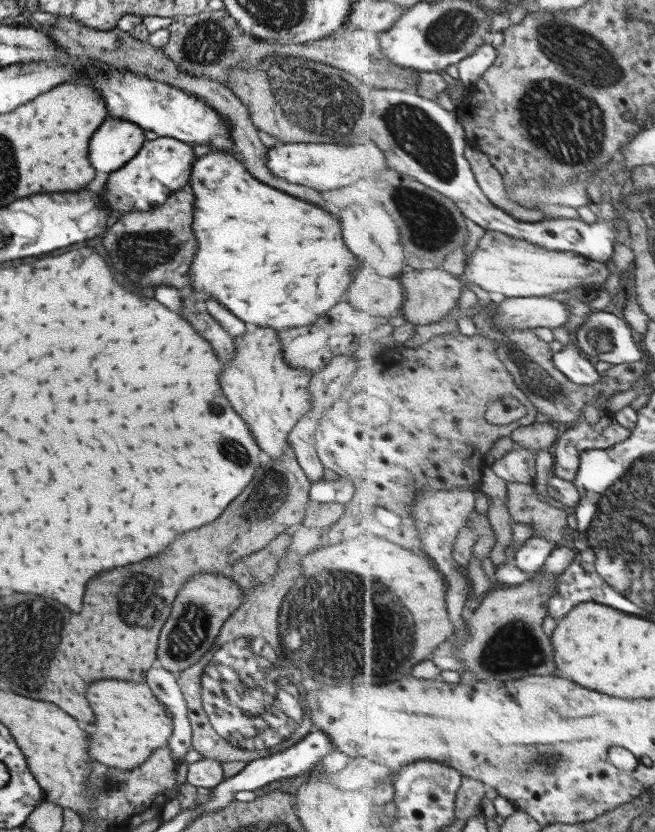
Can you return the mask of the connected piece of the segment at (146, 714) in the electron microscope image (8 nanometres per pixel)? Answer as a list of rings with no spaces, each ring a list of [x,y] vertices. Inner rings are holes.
[[[98,680],[98,682],[92,682],[88,688],[86,688],[86,698],[92,706],[92,712],[94,712],[94,724],[92,724],[92,732],[87,732],[87,738],[89,738],[89,756],[94,761],[114,767],[120,770],[132,770],[137,766],[140,766],[154,751],[166,746],[169,742],[169,736],[173,733],[173,719],[168,718],[166,710],[156,702],[156,697],[153,692],[150,692],[151,688],[148,688],[146,684],[132,684],[132,682],[120,682],[120,680]]]

